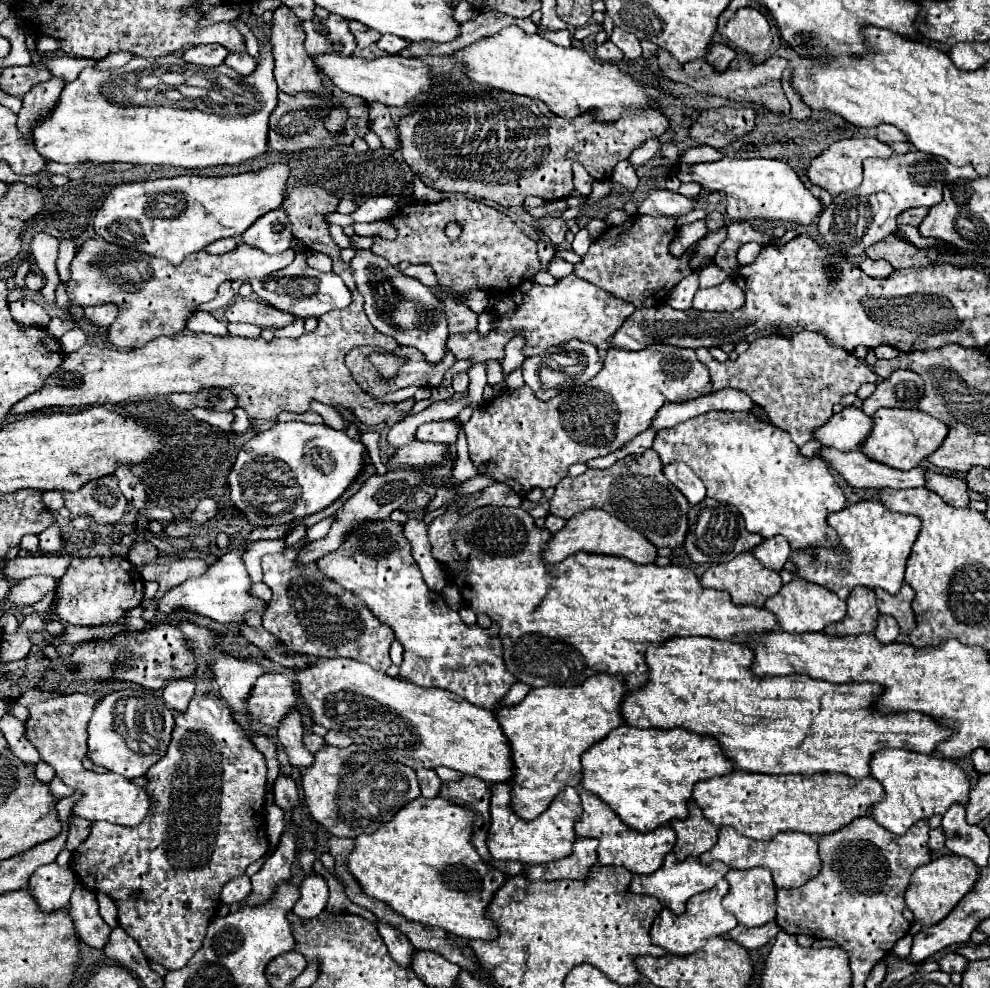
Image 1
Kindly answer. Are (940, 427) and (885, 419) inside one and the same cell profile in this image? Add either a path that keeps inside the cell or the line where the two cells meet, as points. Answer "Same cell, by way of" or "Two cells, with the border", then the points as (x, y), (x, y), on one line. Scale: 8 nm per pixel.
Same cell, by way of (912, 420)

